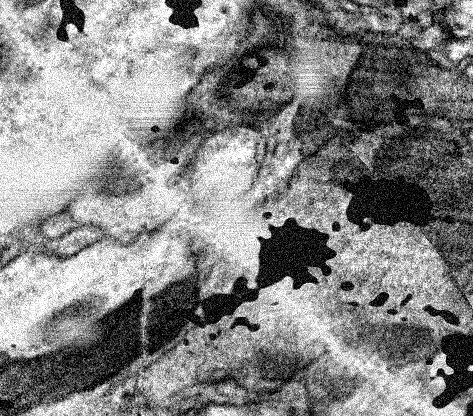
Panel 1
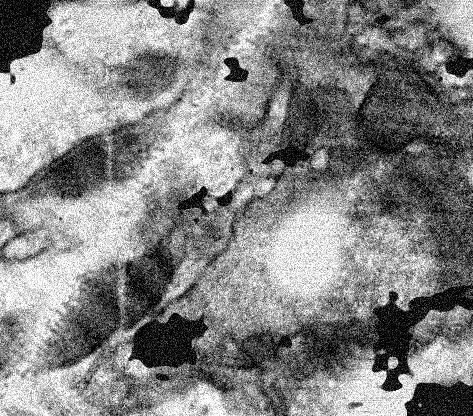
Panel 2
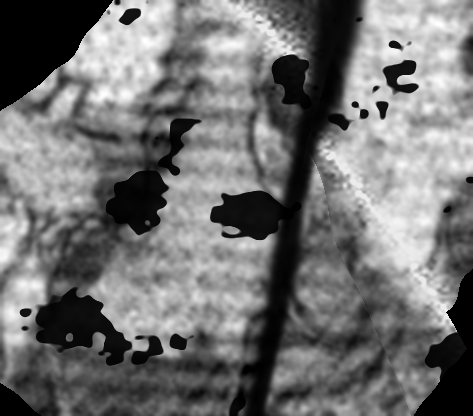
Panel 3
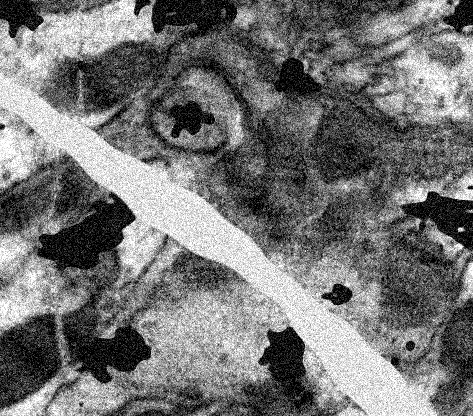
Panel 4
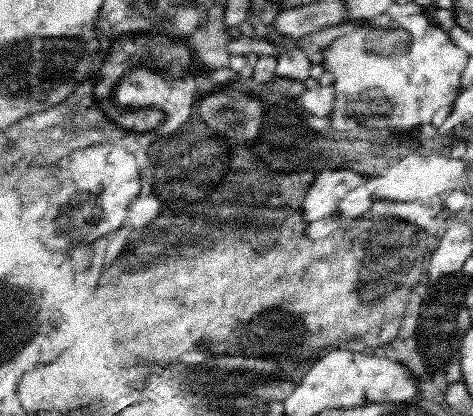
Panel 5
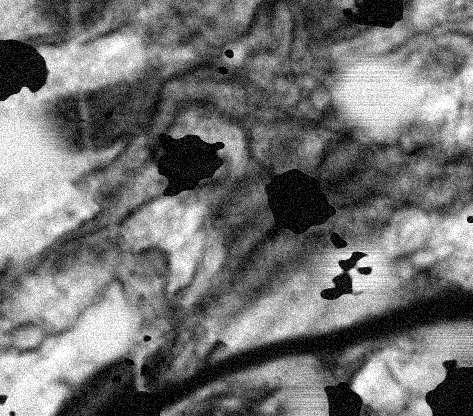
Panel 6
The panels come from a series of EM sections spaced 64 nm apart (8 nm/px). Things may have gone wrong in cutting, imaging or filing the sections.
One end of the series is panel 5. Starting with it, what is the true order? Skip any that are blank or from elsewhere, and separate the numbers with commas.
5, 6, 4, 2, 3, 1

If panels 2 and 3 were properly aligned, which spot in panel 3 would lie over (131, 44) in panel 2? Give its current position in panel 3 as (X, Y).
(405, 187)

